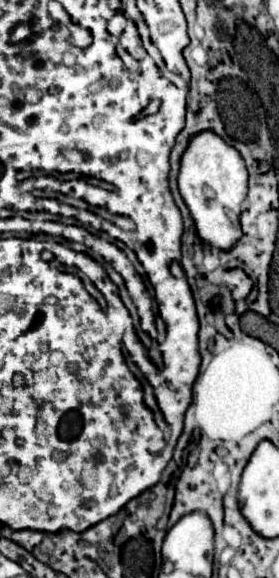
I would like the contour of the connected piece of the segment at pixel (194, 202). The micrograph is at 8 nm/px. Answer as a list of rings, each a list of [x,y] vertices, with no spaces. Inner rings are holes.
[[[201,130],[189,138],[187,150],[181,156],[179,192],[191,210],[197,232],[205,244],[227,250],[239,240],[241,202],[247,196],[247,168],[239,150],[229,146],[213,130]]]

